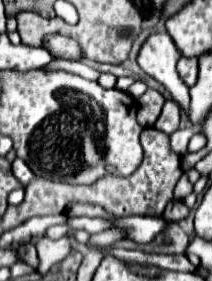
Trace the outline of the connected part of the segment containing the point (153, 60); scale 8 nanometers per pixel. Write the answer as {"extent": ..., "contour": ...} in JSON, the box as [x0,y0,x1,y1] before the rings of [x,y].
{"extent":[137,34,189,112],"contour":[[[151,34],[143,48],[139,50],[137,64],[141,70],[149,76],[153,76],[157,82],[161,82],[173,100],[181,104],[181,108],[187,112],[189,108],[189,86],[183,84],[179,72],[177,72],[177,60],[181,54],[177,52],[177,46],[173,44],[169,34]]]}

